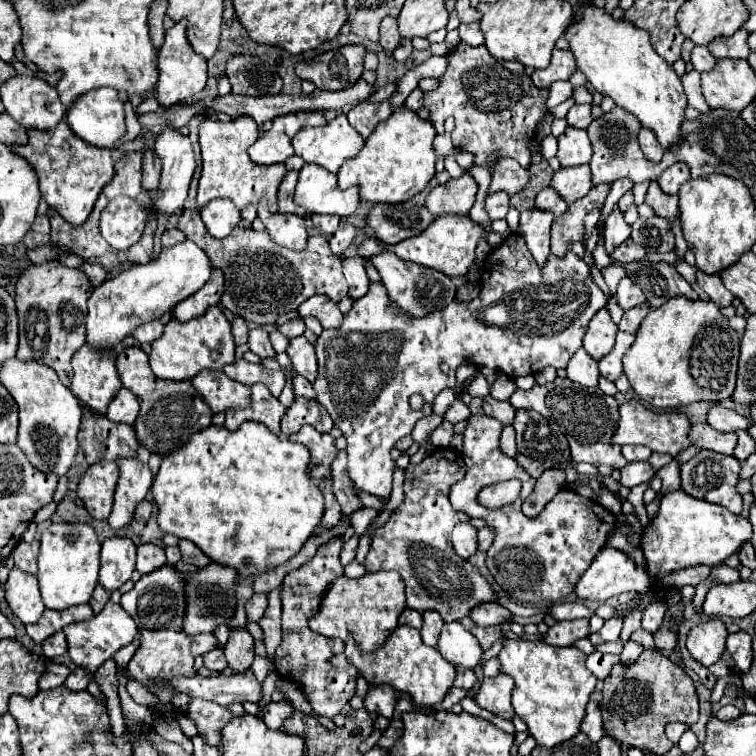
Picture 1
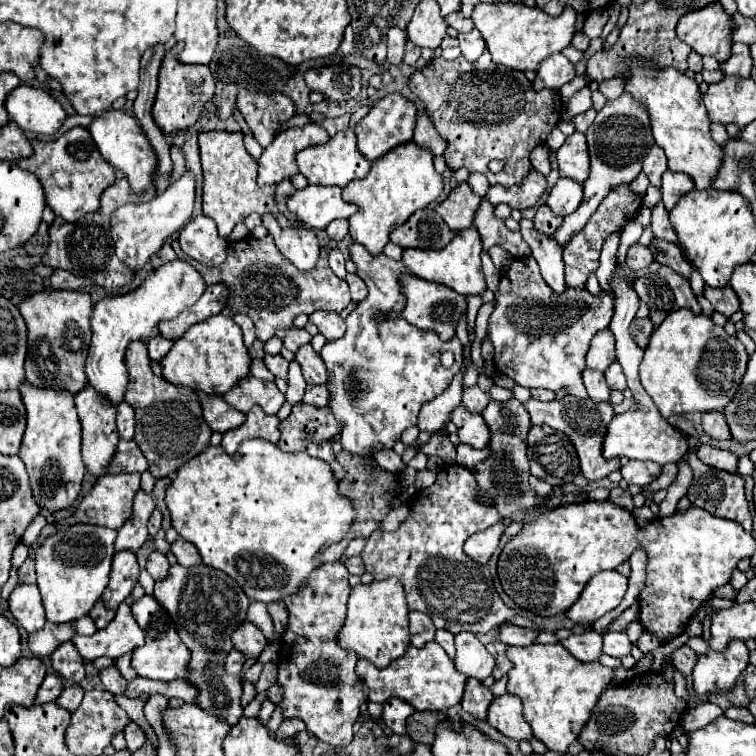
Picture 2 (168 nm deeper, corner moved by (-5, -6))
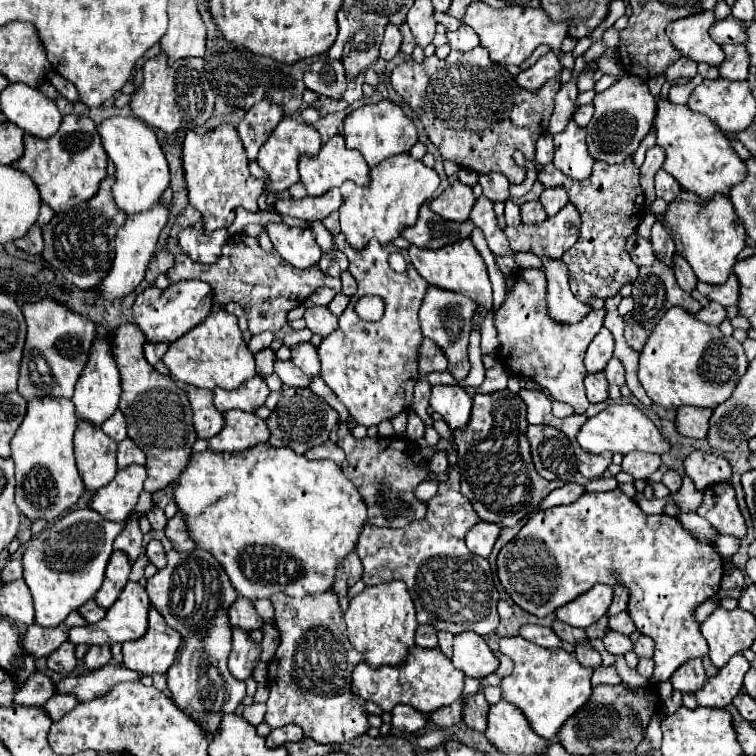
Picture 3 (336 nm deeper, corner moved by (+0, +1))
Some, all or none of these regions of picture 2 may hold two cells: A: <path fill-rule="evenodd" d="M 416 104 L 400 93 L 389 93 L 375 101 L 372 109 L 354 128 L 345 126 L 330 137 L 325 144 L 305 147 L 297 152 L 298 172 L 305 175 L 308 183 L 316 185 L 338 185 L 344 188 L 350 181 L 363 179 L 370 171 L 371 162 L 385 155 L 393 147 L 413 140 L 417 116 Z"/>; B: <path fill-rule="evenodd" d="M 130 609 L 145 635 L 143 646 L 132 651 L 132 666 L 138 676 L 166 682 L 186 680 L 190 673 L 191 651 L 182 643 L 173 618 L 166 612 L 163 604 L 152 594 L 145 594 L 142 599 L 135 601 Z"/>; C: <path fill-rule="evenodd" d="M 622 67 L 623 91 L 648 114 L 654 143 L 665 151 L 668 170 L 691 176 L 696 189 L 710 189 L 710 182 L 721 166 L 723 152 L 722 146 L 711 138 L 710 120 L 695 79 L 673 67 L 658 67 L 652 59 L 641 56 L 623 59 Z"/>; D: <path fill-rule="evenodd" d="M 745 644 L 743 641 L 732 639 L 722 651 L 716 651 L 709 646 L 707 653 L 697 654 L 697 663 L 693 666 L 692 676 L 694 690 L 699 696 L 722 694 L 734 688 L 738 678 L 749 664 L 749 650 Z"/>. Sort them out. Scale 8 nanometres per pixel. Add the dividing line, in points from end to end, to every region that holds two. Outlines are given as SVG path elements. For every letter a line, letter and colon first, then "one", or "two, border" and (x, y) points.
A: two, border (354, 128), (356, 148), (370, 162)
B: one
C: one
D: one

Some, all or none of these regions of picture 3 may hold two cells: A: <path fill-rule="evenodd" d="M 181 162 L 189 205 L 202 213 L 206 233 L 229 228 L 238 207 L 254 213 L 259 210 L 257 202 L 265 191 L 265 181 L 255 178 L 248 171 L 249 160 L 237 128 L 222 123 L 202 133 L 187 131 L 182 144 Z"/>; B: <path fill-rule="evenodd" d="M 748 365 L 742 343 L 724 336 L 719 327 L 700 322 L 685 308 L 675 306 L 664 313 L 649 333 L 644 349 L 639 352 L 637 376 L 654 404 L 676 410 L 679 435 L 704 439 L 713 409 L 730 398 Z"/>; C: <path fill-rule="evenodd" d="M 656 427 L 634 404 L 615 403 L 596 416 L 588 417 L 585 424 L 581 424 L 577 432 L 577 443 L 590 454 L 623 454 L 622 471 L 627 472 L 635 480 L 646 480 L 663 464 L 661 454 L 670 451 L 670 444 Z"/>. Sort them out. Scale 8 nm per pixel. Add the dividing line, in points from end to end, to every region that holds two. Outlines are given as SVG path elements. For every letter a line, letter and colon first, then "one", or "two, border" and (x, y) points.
A: one
B: two, border (675, 409), (683, 405), (710, 407), (712, 409)
C: two, border (624, 455), (632, 450), (649, 451), (660, 455)

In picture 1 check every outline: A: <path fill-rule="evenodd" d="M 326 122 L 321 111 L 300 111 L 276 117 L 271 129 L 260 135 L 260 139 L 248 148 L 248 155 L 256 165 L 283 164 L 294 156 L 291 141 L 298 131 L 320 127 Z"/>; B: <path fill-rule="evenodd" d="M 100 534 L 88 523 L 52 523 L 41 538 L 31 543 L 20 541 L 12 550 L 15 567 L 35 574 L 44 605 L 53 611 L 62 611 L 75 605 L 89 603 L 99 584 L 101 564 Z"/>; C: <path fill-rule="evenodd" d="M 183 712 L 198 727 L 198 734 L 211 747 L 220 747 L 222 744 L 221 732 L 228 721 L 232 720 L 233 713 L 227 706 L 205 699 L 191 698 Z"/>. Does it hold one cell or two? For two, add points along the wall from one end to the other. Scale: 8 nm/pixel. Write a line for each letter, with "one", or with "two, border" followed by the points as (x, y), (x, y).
A: one
B: two, border (38, 539), (36, 557), (35, 574)
C: one

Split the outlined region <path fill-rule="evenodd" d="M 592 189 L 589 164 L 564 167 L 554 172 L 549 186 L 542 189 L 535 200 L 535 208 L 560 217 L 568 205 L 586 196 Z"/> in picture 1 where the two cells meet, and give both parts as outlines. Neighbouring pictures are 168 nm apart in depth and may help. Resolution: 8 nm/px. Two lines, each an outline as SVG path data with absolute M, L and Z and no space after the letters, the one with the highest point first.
M589 164L558 169L554 172L549 186L566 201L567 205L575 203L592 189Z
M550 186L542 189L535 200L535 208L540 211L548 211L554 214L554 217L560 217L568 209L568 205L554 189Z

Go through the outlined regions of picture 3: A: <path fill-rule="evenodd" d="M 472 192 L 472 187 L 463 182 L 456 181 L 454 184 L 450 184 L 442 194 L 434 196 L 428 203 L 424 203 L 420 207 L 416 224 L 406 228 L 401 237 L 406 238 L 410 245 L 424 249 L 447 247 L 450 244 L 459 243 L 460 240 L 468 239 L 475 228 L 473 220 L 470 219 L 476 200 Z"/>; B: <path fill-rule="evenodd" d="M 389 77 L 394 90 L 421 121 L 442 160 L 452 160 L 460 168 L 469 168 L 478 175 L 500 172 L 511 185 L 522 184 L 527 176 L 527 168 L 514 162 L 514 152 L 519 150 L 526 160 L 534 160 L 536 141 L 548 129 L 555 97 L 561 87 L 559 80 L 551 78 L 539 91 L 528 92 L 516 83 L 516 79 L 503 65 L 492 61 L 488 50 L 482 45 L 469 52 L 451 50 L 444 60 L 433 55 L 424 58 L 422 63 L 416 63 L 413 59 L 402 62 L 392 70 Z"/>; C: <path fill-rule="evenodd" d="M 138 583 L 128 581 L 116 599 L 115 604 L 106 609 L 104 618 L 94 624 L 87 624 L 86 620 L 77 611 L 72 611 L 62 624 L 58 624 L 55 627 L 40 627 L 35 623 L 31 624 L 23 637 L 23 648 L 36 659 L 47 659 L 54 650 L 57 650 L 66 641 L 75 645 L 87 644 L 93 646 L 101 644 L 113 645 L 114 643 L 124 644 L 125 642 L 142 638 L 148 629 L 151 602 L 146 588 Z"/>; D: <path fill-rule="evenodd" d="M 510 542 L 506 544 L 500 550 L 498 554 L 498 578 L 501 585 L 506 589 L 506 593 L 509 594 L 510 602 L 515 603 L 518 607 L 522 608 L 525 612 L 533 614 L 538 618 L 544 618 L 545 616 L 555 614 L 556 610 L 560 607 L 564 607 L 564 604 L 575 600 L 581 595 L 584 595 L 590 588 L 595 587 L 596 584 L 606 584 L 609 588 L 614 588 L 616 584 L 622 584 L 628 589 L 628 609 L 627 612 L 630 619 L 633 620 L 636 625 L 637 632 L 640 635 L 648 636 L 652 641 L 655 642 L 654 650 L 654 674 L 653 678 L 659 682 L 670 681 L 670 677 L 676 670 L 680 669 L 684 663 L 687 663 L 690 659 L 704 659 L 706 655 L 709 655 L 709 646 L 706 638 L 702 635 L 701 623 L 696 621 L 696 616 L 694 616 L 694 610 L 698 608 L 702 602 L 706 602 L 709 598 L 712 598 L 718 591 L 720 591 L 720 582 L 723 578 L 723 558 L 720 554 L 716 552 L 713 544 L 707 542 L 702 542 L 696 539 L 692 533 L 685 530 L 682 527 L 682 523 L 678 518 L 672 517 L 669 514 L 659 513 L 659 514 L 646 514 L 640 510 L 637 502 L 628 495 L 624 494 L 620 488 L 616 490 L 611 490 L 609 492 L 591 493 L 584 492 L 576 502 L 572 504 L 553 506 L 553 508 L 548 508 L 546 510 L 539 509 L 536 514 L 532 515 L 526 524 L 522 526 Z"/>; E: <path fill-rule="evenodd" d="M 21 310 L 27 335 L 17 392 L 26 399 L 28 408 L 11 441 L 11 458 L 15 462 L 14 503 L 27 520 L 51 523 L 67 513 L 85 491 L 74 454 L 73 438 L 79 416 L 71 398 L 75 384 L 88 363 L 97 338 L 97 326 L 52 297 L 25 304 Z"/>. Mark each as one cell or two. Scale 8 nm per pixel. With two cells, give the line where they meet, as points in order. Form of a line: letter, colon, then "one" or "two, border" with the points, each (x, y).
A: two, border (428, 203), (428, 206), (433, 211), (445, 219), (451, 221), (469, 219)
B: one
C: two, border (87, 625), (74, 626), (68, 632), (69, 640)
D: one
E: two, border (70, 399), (68, 397), (62, 398), (60, 396), (46, 395), (28, 402)

